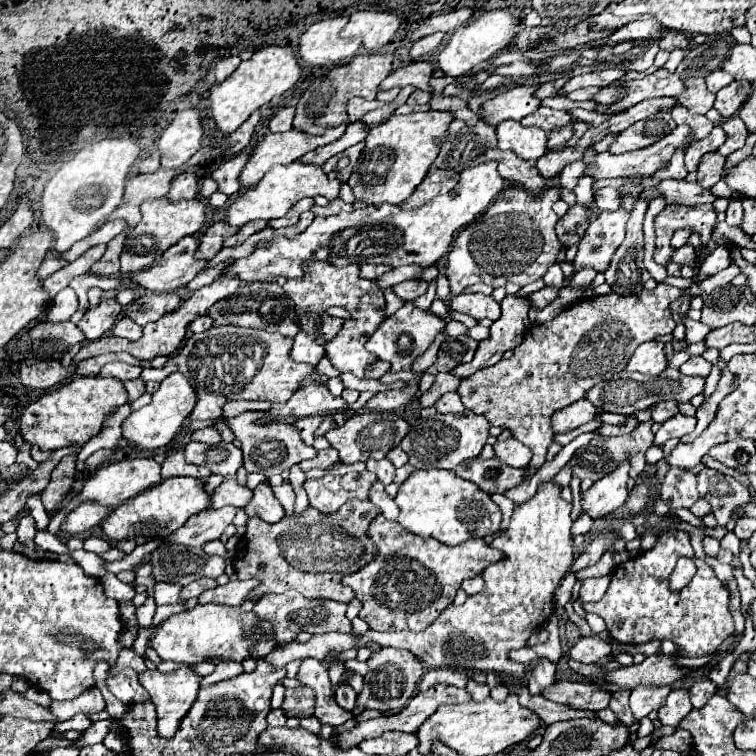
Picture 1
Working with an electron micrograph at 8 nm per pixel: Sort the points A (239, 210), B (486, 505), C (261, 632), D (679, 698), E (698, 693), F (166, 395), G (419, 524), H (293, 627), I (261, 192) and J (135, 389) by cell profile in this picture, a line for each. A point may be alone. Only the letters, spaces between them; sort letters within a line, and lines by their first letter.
A I
B G
C
D
E
F
H
J

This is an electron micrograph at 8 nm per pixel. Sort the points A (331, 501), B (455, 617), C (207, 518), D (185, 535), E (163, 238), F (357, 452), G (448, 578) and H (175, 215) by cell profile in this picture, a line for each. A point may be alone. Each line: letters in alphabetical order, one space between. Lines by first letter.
A
B
C D
E H
F
G

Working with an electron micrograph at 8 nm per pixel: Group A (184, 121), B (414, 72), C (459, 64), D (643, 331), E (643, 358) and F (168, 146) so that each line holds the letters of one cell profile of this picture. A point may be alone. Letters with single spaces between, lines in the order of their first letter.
A F
B
C
D
E

